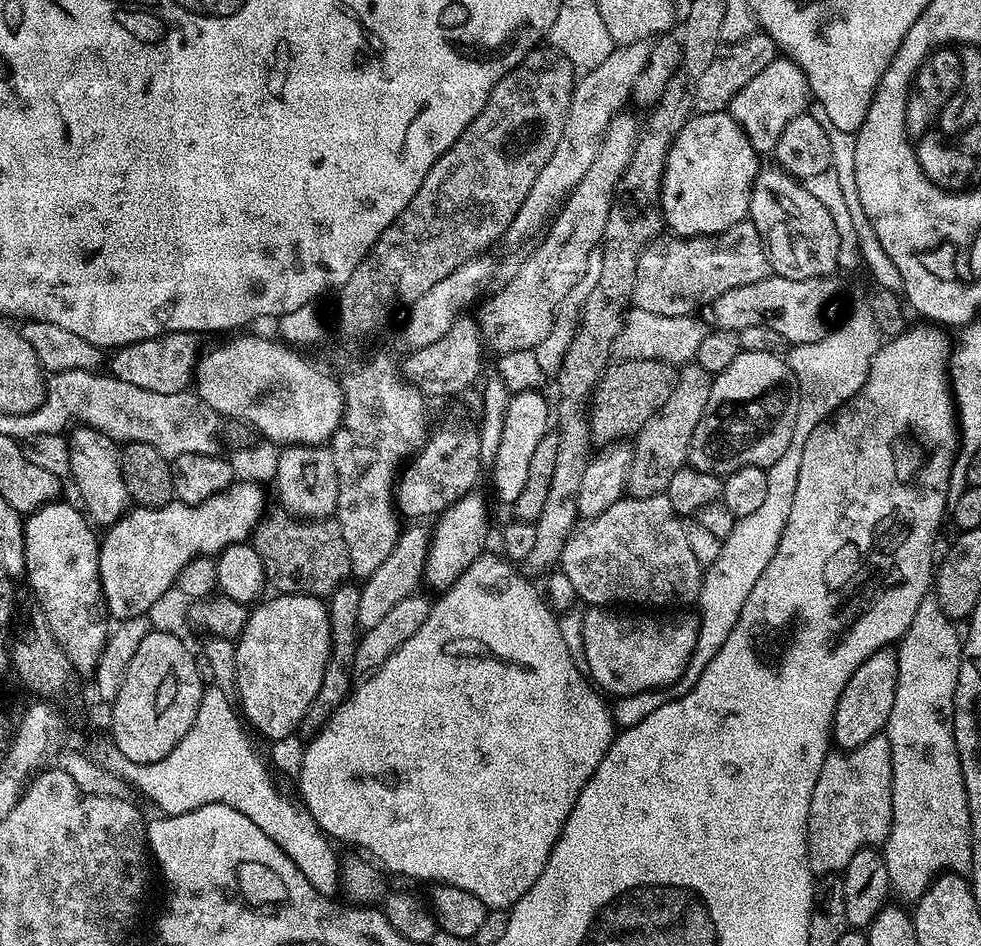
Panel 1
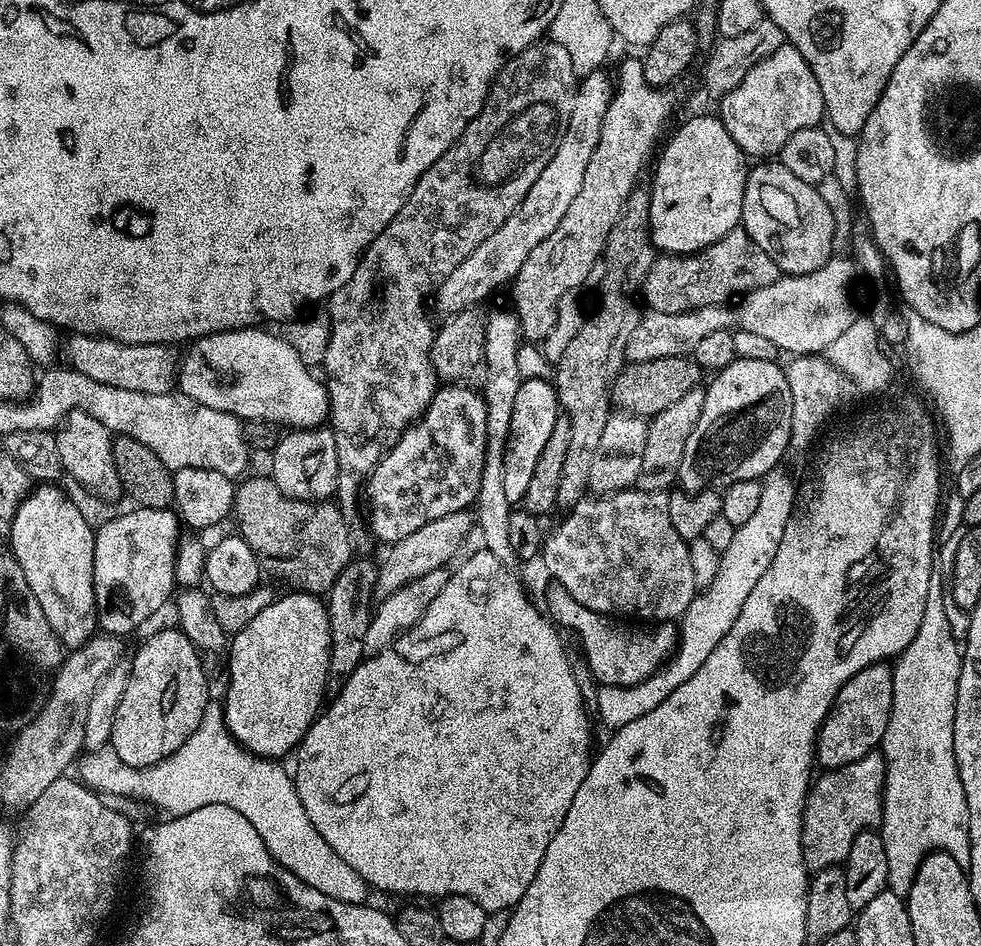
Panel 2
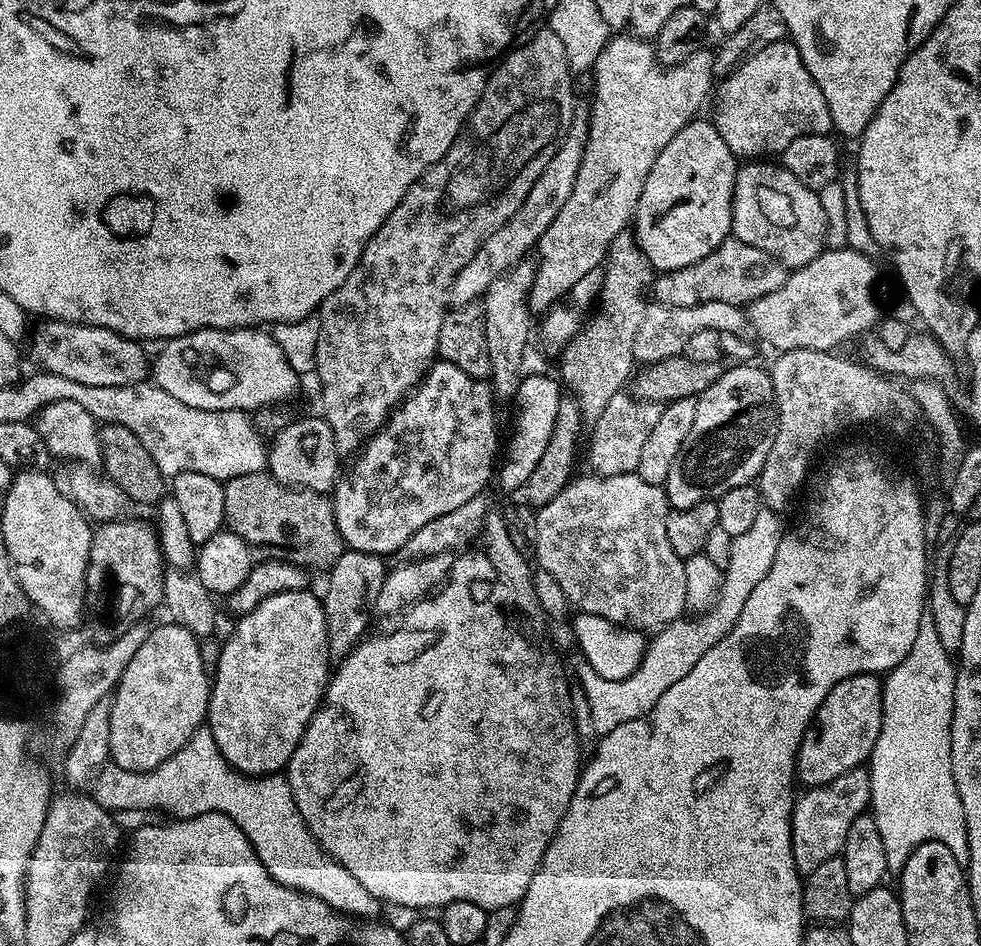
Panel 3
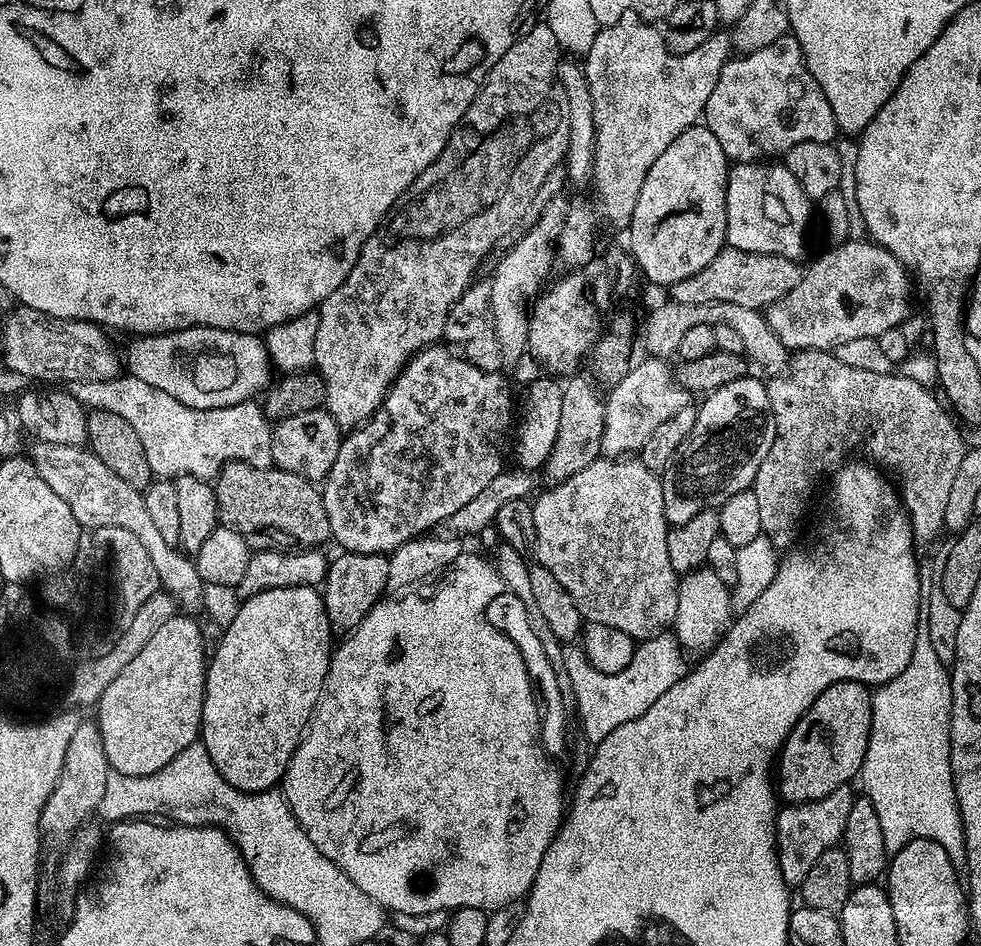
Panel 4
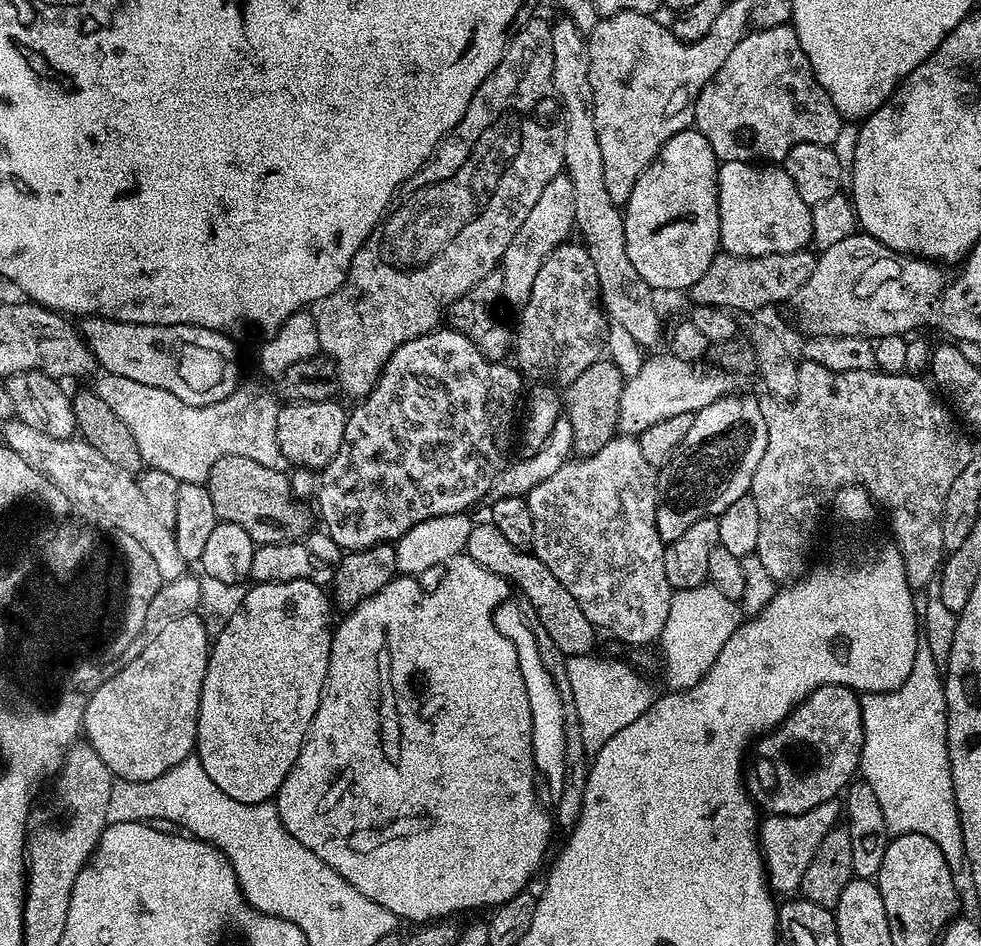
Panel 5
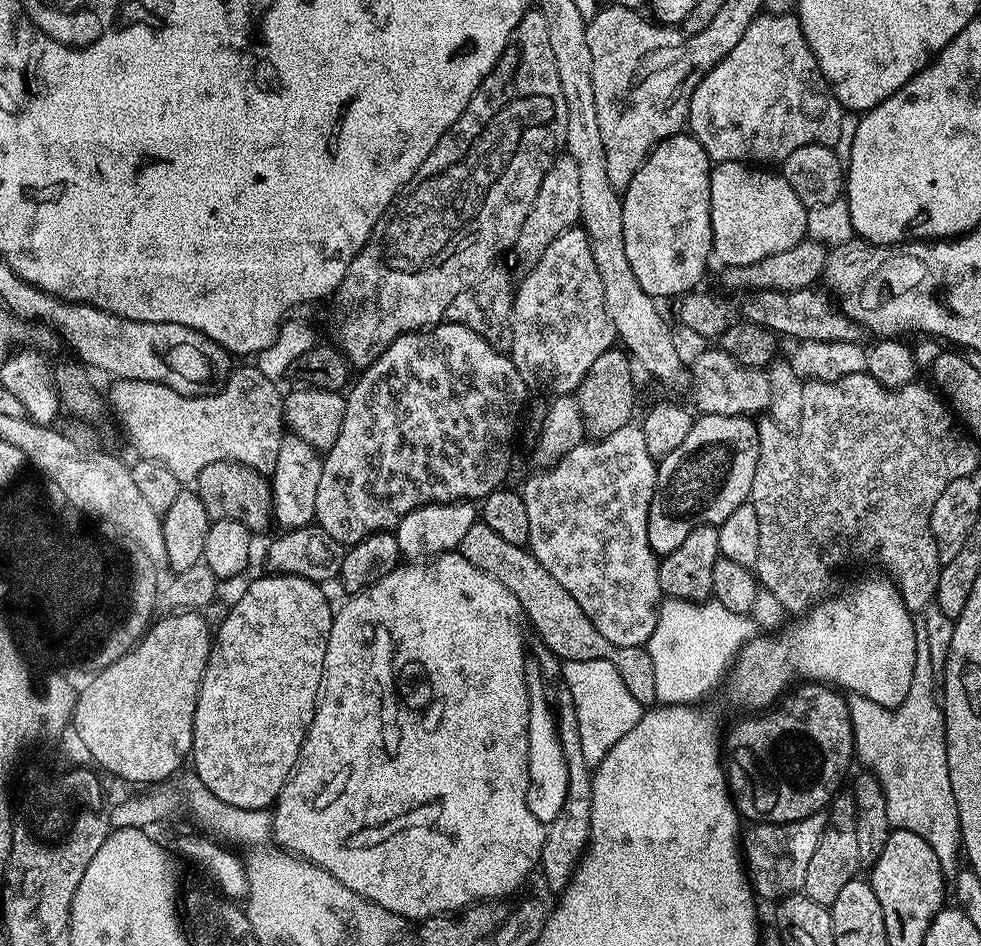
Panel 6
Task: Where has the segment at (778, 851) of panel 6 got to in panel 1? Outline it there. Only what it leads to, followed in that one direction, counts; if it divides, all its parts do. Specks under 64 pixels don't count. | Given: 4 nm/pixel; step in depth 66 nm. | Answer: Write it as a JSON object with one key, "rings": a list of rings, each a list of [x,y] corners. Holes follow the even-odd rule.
{"rings":[[[881,734],[847,750],[832,750],[822,762],[808,815],[808,865],[817,877],[843,873],[858,850],[883,845],[892,825],[892,755],[887,735]]]}

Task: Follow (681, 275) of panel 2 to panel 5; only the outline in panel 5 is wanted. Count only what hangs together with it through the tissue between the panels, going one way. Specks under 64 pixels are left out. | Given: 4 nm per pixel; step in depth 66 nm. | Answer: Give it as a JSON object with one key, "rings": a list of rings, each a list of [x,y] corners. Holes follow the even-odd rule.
{"rings":[[[812,250],[802,252],[787,252],[786,254],[766,254],[765,256],[730,256],[727,254],[717,255],[716,260],[698,278],[698,282],[690,289],[693,305],[705,304],[715,308],[726,308],[733,313],[756,312],[759,308],[768,308],[771,304],[780,304],[783,300],[791,301],[806,282],[810,282],[810,274],[814,274],[817,253]]]}

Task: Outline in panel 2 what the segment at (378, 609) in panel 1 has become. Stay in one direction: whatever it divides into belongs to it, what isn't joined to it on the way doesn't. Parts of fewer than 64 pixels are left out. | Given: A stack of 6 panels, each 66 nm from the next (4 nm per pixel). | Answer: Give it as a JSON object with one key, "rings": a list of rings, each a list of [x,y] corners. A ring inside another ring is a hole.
{"rings":[[[463,508],[444,518],[434,518],[434,522],[426,522],[426,526],[418,526],[414,534],[406,534],[406,538],[385,551],[388,553],[385,554],[384,561],[379,561],[376,570],[376,596],[383,598],[394,594],[394,590],[402,590],[402,586],[422,578],[422,574],[451,565],[451,560],[455,561],[461,555],[460,547],[471,532],[474,532],[474,516],[468,508]]]}

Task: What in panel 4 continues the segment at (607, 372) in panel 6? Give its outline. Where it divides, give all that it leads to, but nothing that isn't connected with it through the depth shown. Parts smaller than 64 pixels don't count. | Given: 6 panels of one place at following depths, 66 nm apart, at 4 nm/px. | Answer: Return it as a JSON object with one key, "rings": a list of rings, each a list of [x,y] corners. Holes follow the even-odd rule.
{"rings":[[[569,375],[562,384],[562,418],[558,425],[558,436],[554,438],[554,450],[550,450],[550,458],[542,469],[543,475],[548,475],[549,485],[561,484],[566,478],[578,474],[578,470],[586,470],[586,466],[602,456],[600,447],[606,418],[606,400],[603,395],[596,393],[597,385],[587,375],[580,375]]]}

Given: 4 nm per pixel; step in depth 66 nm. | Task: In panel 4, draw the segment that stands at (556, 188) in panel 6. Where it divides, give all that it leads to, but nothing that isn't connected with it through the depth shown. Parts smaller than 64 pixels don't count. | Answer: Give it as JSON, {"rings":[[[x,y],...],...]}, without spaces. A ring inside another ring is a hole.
{"rings":[[[559,196],[544,205],[534,224],[513,244],[512,248],[499,260],[493,276],[490,276],[490,304],[494,317],[494,332],[497,335],[501,365],[514,367],[528,348],[529,314],[532,300],[543,289],[549,279],[549,272],[556,264],[555,242],[559,240],[565,214],[570,204]]]}

